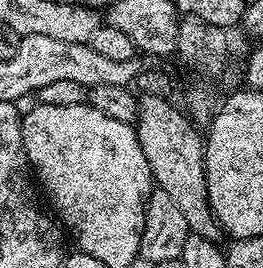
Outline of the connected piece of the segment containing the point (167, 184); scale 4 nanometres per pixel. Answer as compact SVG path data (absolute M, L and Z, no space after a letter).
M147 94L139 97L136 129L140 148L144 148L144 160L148 160L153 185L168 192L169 198L184 215L190 233L217 243L223 233L208 204L204 138L201 133L198 135L198 128L191 119L181 109L178 111L170 101L169 97L161 98Z

